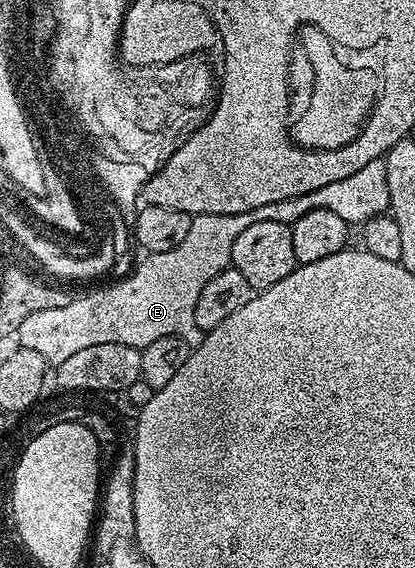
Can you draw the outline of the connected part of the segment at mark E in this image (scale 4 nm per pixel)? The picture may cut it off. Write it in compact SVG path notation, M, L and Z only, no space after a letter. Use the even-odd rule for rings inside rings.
M383 158L369 160L365 168L353 172L353 176L345 176L345 180L325 184L325 188L317 188L317 192L309 192L305 196L265 204L265 208L236 214L194 215L189 236L185 236L177 248L144 257L144 262L128 278L104 290L75 296L65 308L46 309L27 316L17 333L18 345L41 352L52 367L69 360L69 356L81 352L81 348L93 348L93 344L129 344L142 348L153 344L153 340L161 340L161 336L176 334L194 348L205 337L204 331L197 328L197 320L193 320L197 296L201 296L201 288L205 288L213 276L231 266L233 240L237 240L249 224L261 224L261 220L290 224L301 220L305 212L313 212L313 208L325 208L349 224L364 224L374 217L386 215L391 209L386 161Z

